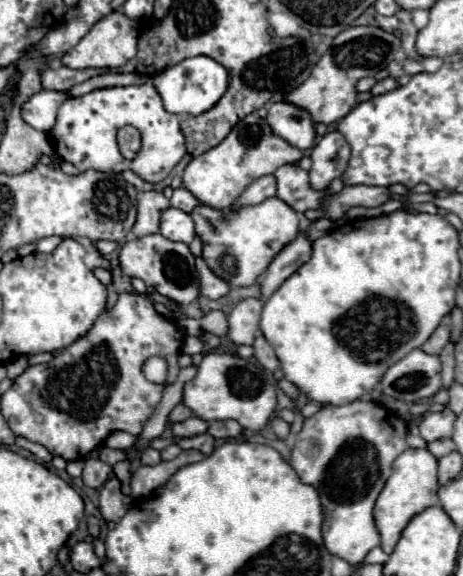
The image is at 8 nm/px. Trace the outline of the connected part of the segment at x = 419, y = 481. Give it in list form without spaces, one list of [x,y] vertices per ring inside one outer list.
[[[408,448],[404,450],[394,466],[392,466],[392,476],[388,478],[384,490],[380,492],[378,500],[376,500],[376,508],[374,508],[374,520],[378,526],[378,532],[382,536],[382,550],[386,554],[390,554],[396,546],[396,542],[400,540],[402,530],[406,528],[406,524],[410,522],[412,516],[420,514],[422,510],[430,508],[430,506],[438,506],[438,460],[436,456],[432,456],[426,448]]]

